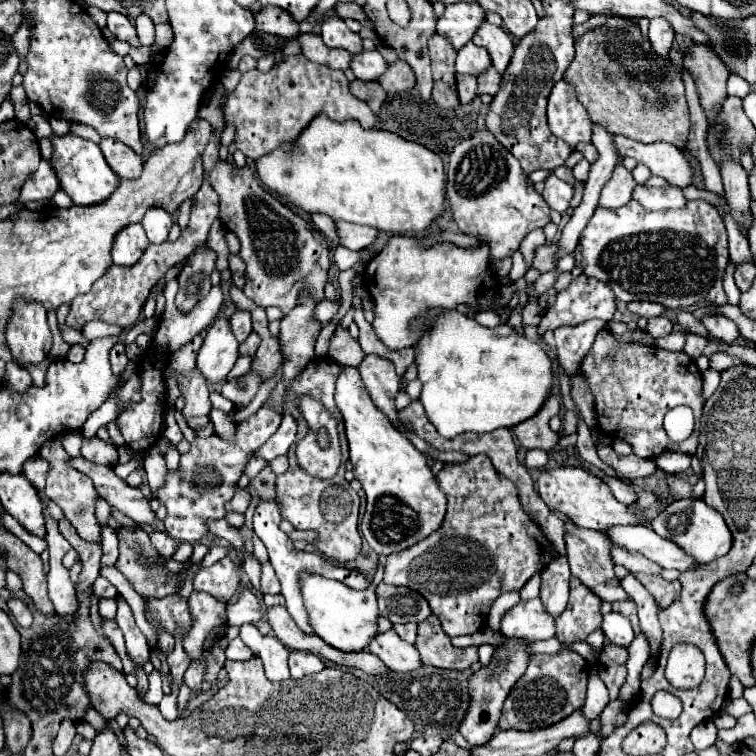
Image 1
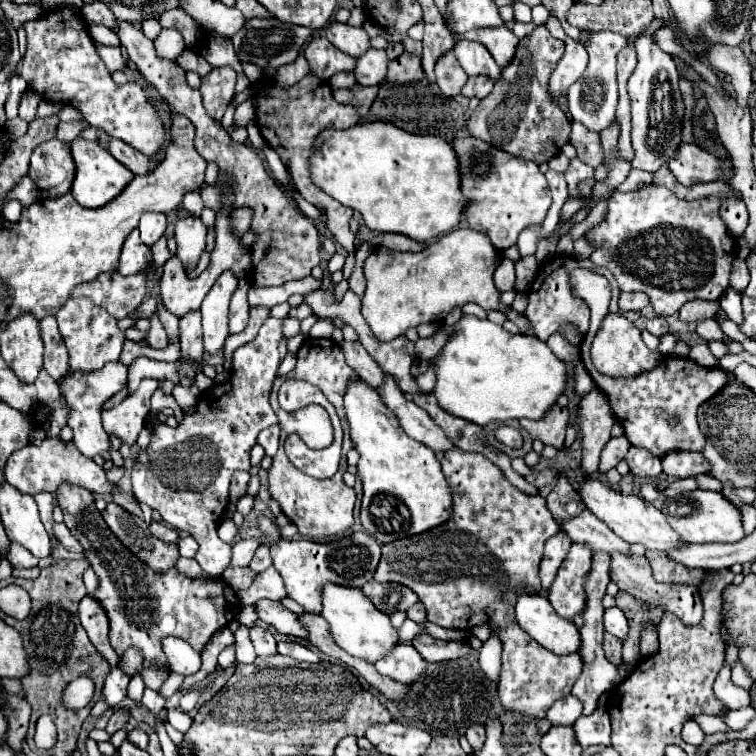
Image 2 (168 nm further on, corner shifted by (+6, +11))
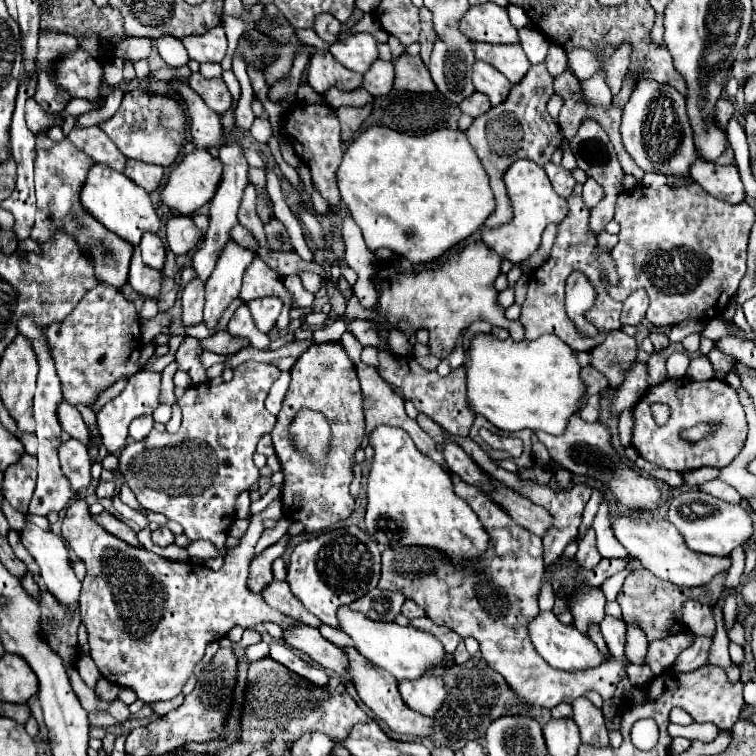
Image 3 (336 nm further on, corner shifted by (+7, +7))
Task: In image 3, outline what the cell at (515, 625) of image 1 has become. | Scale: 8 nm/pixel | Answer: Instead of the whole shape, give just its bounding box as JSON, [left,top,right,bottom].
[529,611,605,673]

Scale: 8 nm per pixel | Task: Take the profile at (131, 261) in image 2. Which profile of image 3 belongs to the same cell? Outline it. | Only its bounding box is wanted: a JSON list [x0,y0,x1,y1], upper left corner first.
[129,247,163,299]

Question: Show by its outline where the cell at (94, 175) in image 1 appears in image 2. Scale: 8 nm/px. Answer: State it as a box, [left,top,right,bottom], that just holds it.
[70,137,134,207]

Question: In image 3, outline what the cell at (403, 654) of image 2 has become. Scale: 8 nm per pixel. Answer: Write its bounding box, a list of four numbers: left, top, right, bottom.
[399,673,447,717]

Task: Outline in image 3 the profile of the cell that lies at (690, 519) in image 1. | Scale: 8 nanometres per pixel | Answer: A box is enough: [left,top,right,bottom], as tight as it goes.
[669,489,753,557]

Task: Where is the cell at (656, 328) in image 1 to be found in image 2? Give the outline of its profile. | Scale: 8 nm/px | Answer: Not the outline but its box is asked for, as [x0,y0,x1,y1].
[646,317,668,337]

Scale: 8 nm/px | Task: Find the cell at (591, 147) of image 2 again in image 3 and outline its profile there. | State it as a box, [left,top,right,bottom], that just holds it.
[569,119,625,233]

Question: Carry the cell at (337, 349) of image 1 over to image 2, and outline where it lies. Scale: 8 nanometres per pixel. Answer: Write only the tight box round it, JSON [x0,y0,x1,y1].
[340,341,382,389]

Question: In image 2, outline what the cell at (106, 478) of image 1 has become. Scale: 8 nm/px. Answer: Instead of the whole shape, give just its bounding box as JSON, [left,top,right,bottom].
[4,437,118,495]

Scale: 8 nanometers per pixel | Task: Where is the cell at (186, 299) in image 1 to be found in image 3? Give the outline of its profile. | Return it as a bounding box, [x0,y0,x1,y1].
[167,215,201,255]

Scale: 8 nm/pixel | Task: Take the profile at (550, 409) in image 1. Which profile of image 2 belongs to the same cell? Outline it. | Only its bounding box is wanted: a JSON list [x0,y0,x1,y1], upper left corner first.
[520,405,570,449]

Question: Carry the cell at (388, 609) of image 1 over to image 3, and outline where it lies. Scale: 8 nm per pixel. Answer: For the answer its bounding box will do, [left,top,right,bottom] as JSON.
[349,589,405,621]

